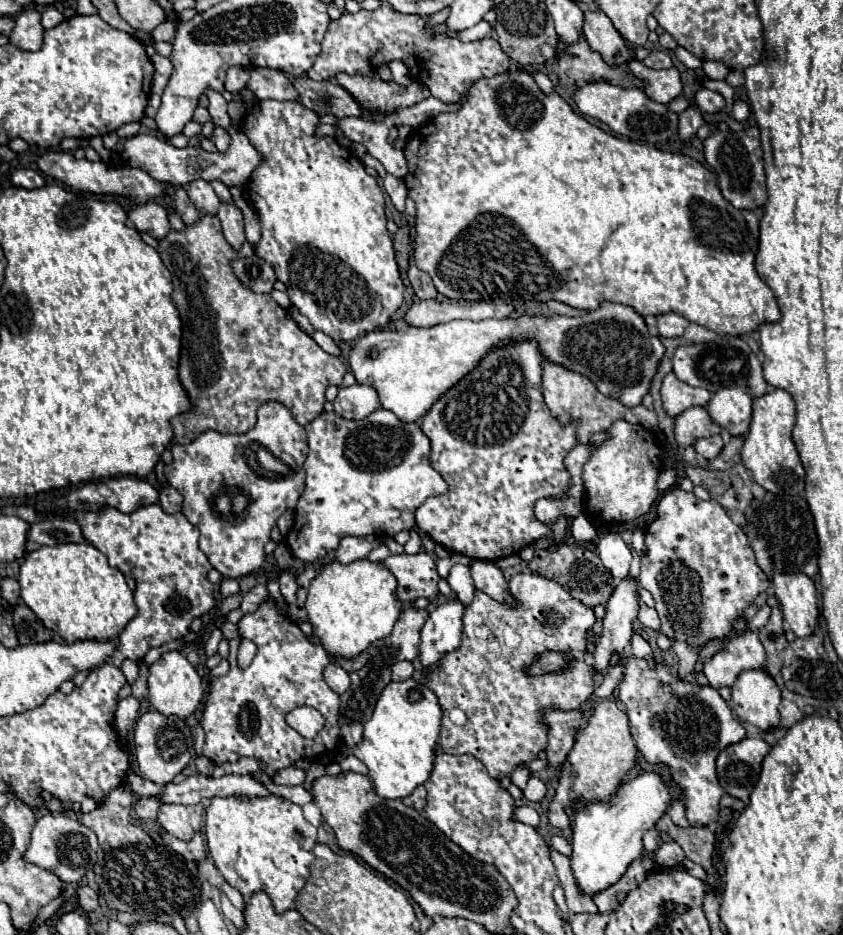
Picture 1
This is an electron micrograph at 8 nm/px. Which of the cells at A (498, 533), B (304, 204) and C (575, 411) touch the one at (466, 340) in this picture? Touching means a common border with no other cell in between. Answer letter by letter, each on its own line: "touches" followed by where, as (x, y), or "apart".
A: touches (478, 363)
B: touches (368, 331)
C: touches (591, 382)

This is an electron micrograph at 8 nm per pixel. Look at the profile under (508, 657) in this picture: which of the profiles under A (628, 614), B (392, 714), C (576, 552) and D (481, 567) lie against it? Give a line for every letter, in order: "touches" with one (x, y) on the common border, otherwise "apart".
A: touches (592, 667)
B: touches (440, 707)
C: touches (562, 587)
D: touches (494, 598)

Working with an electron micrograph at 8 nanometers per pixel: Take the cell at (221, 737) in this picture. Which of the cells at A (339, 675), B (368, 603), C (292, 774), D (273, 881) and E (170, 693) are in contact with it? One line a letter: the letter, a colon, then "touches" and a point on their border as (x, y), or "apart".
A: touches (326, 681)
B: touches (323, 647)
C: touches (282, 769)
D: apart
E: touches (204, 697)

